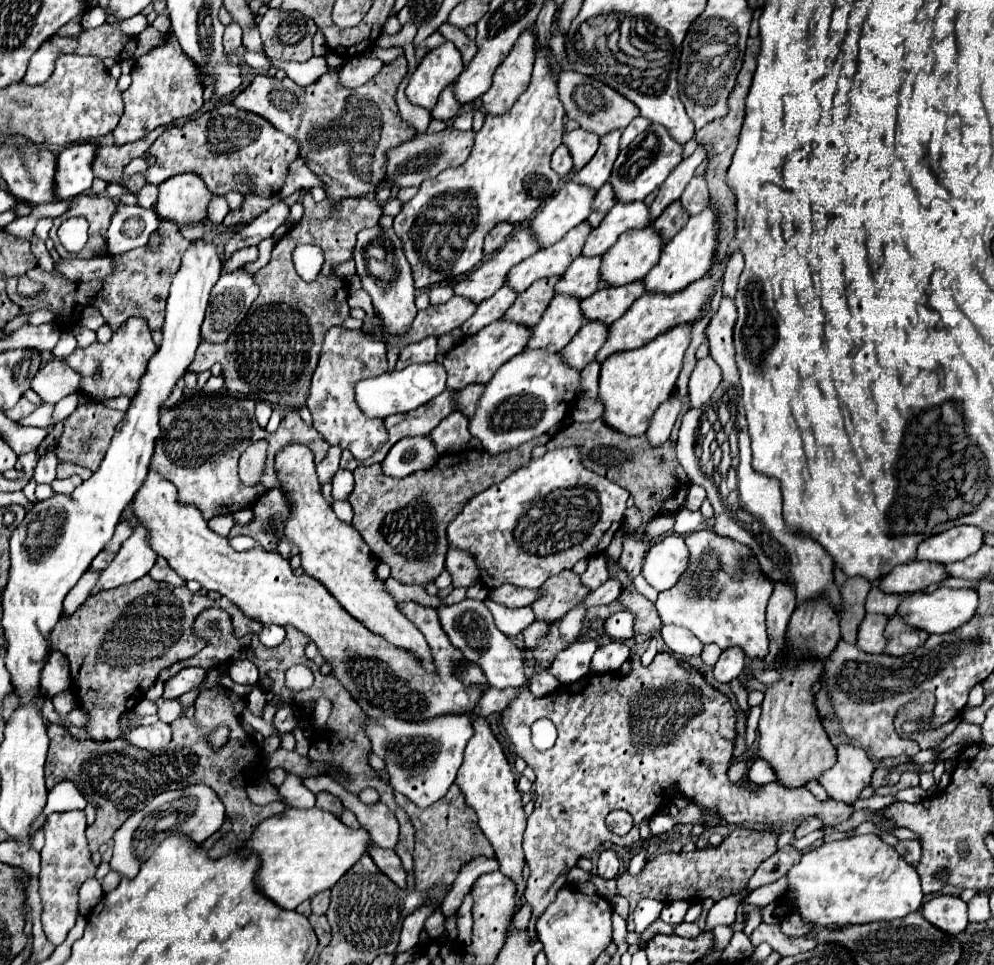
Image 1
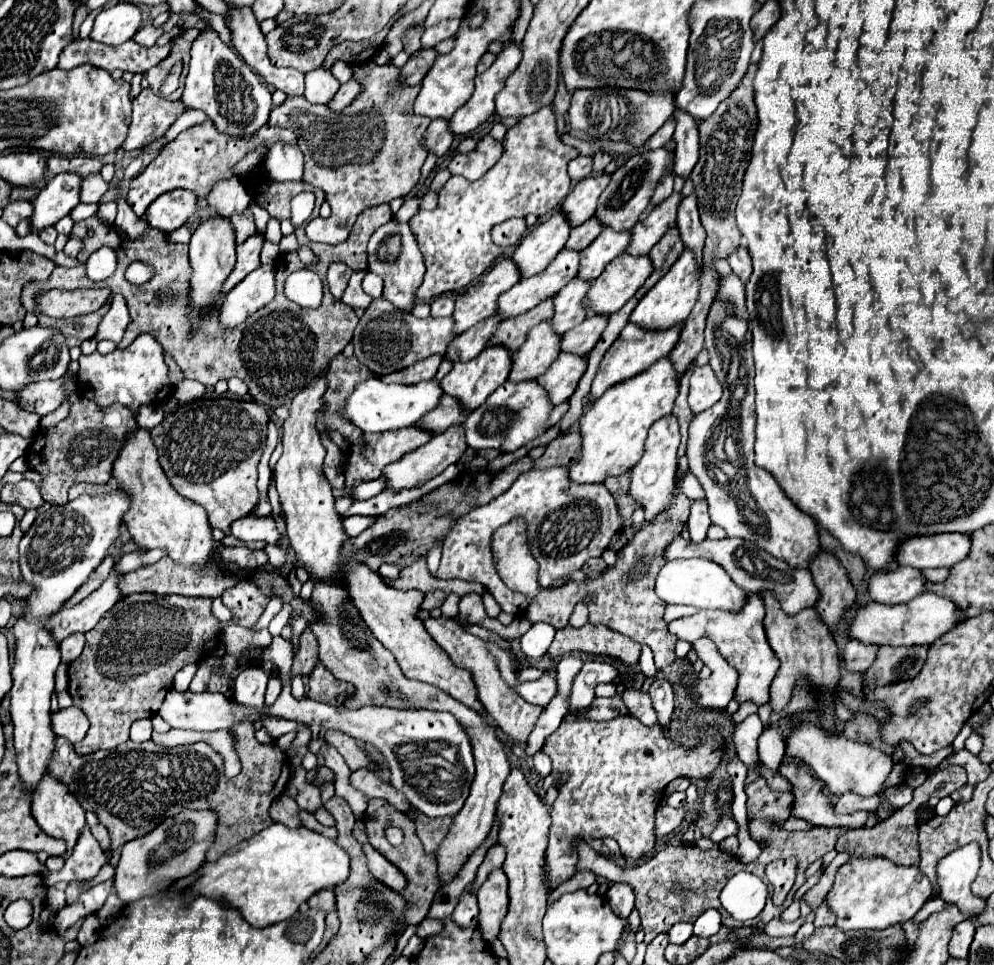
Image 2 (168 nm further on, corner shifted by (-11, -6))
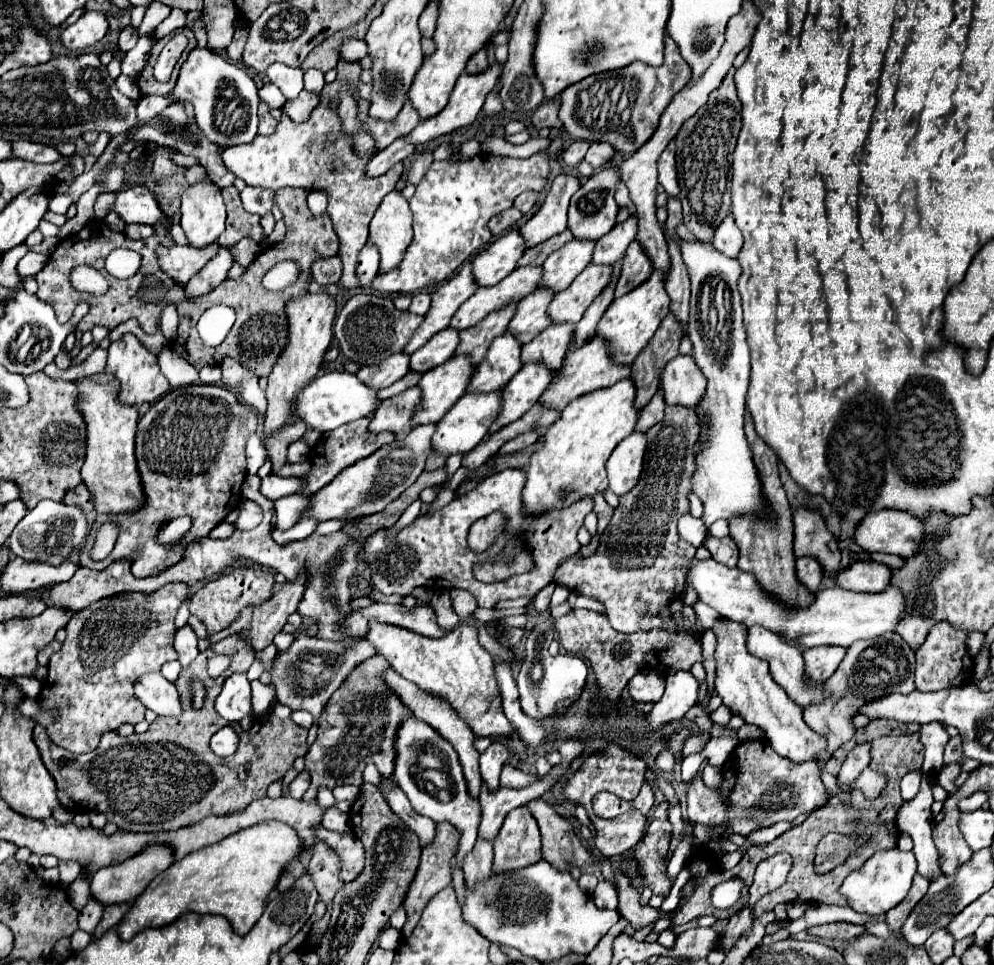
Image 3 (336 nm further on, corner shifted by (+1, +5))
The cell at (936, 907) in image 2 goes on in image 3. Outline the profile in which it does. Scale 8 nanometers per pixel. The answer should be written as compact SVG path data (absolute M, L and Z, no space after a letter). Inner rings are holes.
M811 903L807 907L807 911L803 913L803 917L795 919L795 921L789 921L789 923L769 923L767 925L767 933L765 935L771 935L775 933L777 929L785 927L791 935L797 935L801 931L807 931L809 927L813 925L819 925L819 923L831 923L831 921L851 921L851 923L863 923L863 921L869 921L869 919L881 919L885 921L885 915L881 917L871 917L871 915L859 915L855 913L851 907L837 907L837 905L821 905L821 903Z

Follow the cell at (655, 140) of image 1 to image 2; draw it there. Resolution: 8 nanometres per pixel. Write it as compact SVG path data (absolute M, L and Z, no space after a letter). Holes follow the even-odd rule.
M657 148L657 150L647 150L633 154L621 168L617 168L611 176L611 184L605 188L605 192L599 198L595 216L605 224L615 230L629 230L633 224L637 224L639 216L645 212L645 208L651 204L653 192L657 184L661 182L661 176L665 172L671 172L675 160L675 152L669 148Z

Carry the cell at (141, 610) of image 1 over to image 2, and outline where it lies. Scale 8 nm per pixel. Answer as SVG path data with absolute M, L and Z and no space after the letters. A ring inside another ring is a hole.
M131 594L125 596L125 600L119 600L99 620L99 624L89 634L85 634L87 644L83 648L83 654L69 664L69 694L73 696L73 704L79 706L91 722L87 736L79 744L75 744L77 754L111 750L129 740L129 728L135 720L157 714L165 694L173 686L173 676L187 664L197 664L217 650L221 622L213 616L211 604L213 600L209 598L185 598L177 594Z

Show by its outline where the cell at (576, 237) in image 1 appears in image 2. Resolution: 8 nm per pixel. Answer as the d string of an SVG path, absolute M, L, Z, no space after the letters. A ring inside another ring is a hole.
M563 248L543 272L529 276L529 278L521 278L513 288L509 288L499 298L497 314L501 318L519 316L535 308L545 298L555 296L569 280L577 276L579 254L581 254L579 250Z

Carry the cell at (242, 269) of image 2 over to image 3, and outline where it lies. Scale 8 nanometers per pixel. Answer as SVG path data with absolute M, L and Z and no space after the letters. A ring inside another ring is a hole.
M219 247L219 253L197 275L189 279L189 283L185 285L185 297L203 297L205 293L213 291L213 287L225 281L231 265L233 265L233 257L229 249Z

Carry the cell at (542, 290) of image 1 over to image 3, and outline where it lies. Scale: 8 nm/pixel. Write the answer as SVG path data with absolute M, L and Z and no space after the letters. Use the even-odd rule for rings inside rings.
M515 303L489 313L485 319L481 319L477 325L465 329L459 333L459 345L455 349L455 355L467 355L471 359L471 365L479 365L481 357L485 357L485 351L489 349L491 341L505 333L509 319L515 313Z

